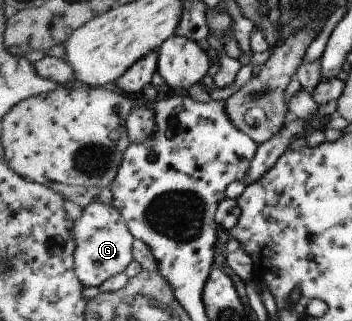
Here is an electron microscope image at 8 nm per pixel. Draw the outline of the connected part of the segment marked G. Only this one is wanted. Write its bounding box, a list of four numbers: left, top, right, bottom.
[75,202,134,286]

